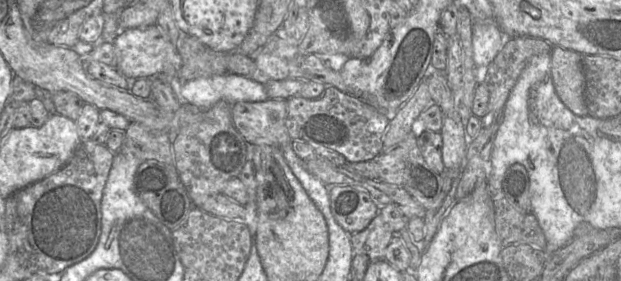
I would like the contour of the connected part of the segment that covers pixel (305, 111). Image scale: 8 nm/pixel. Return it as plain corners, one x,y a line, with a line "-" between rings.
326,86
318,99
307,99
299,95
287,99
286,127
292,140
302,139
311,144
333,150
344,156
347,162
356,163
375,160
383,152
383,139
389,118
380,110
360,97

